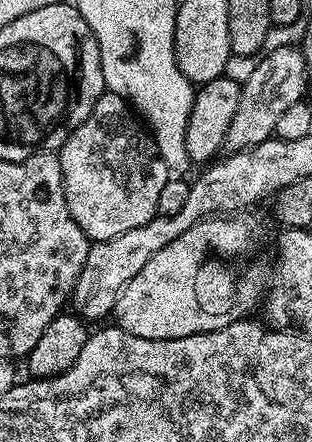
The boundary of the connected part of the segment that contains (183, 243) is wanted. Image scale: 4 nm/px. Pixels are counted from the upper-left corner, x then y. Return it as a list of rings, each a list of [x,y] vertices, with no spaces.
[[[214,214],[205,217],[204,220],[195,222],[195,226],[191,226],[191,230],[183,230],[183,234],[179,234],[179,238],[175,238],[175,242],[171,242],[171,246],[163,246],[163,250],[159,250],[159,254],[155,254],[151,258],[151,262],[147,262],[147,266],[143,266],[143,270],[139,270],[139,274],[135,274],[135,278],[131,278],[131,282],[127,282],[127,286],[119,294],[117,304],[111,313],[116,327],[122,328],[127,334],[135,334],[139,338],[151,338],[152,340],[174,340],[175,338],[187,338],[191,334],[199,334],[200,332],[214,332],[215,330],[223,330],[227,326],[237,324],[239,321],[252,317],[253,311],[257,308],[257,303],[261,300],[261,295],[266,295],[265,283],[271,280],[271,248],[265,245],[265,240],[261,236],[257,236],[257,224],[253,220],[237,220],[241,218],[230,218],[225,214]]]

